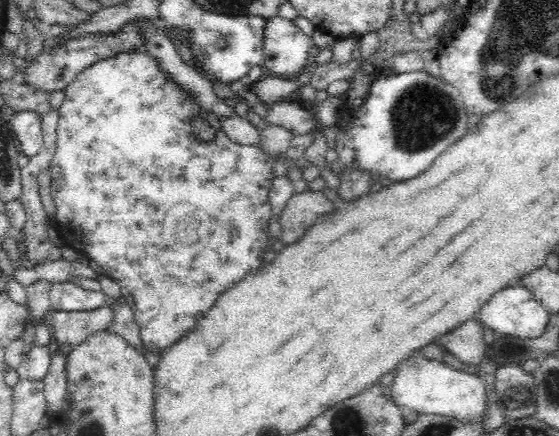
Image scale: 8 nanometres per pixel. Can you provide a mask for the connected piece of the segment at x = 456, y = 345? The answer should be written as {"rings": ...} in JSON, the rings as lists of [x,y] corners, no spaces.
{"rings":[[[474,318],[441,335],[437,342],[445,352],[453,354],[463,365],[477,366],[485,352],[483,336],[487,336],[486,329]]]}

